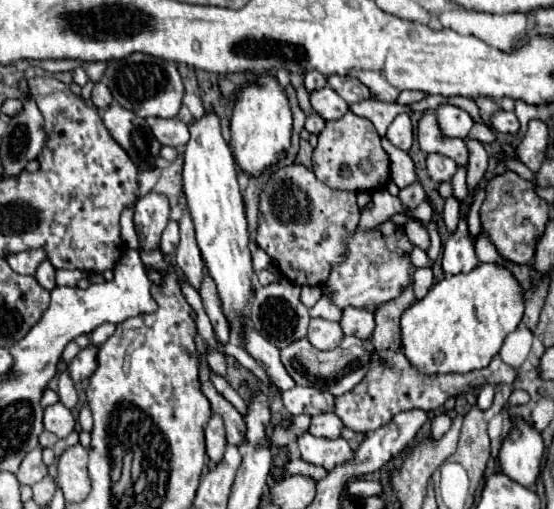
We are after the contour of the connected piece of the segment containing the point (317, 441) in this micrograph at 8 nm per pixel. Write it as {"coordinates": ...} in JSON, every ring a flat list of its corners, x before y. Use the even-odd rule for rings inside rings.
{"coordinates":[[305,432,297,444,301,450,301,458,305,462,323,466,325,470,333,470,335,466,353,460,353,450,349,442,343,438,323,440,323,438,315,438,309,432]]}

